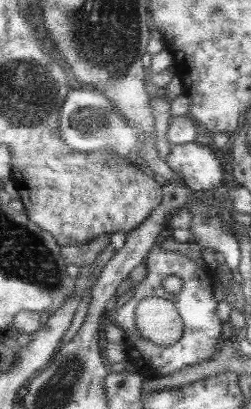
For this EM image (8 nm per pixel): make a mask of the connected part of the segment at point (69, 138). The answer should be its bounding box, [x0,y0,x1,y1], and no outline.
[60,86,182,180]

